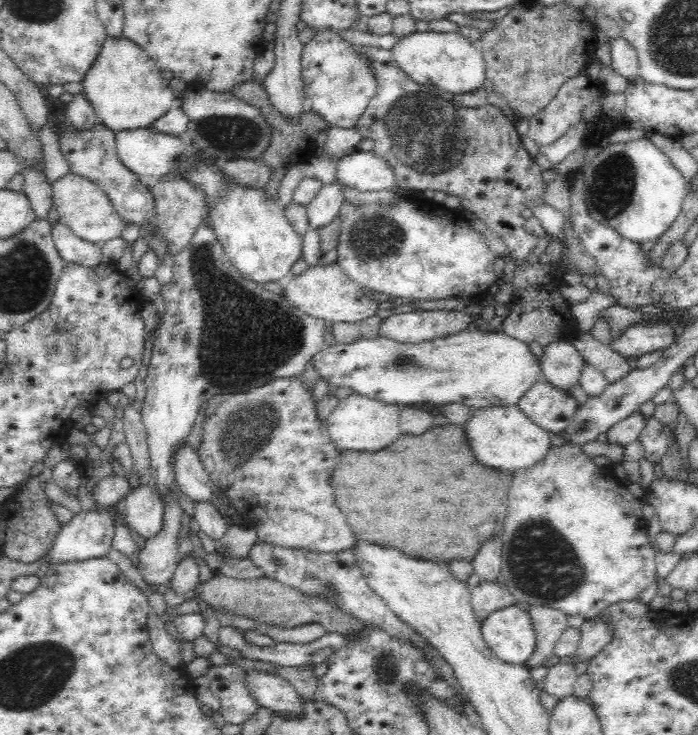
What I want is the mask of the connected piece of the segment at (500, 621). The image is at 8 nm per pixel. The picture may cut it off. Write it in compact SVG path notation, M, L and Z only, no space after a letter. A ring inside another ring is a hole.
M516 603L490 612L481 624L481 634L487 647L510 665L523 665L537 644L528 611Z

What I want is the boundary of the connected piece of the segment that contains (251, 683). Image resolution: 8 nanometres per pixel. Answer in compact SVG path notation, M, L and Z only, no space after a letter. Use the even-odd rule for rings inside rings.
M247 670L245 685L259 706L269 708L271 712L290 717L299 717L303 713L302 697L280 675Z

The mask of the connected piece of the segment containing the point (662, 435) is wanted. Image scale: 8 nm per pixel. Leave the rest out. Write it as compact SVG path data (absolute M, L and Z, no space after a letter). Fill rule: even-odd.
M655 417L644 418L644 428L638 440L644 447L644 457L652 464L660 462L661 458L669 450L669 444L676 440L674 432L671 432L665 424Z

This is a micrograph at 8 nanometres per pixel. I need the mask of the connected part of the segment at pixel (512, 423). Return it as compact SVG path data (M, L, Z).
M518 405L471 409L466 422L472 452L480 464L513 472L533 467L552 447L550 432L532 422Z

